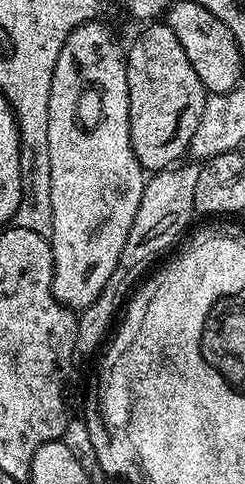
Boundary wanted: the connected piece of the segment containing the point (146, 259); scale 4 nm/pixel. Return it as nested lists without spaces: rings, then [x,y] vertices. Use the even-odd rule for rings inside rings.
[[[190,165],[174,166],[158,171],[146,181],[141,204],[138,206],[137,216],[133,220],[133,227],[131,227],[129,236],[126,238],[125,247],[119,254],[118,268],[109,278],[105,288],[98,294],[97,300],[87,306],[78,317],[77,348],[82,353],[83,351],[93,351],[105,334],[110,333],[121,307],[126,303],[134,288],[148,275],[155,258],[178,240],[190,224],[192,216],[195,216],[195,196],[199,169],[196,165]]]

